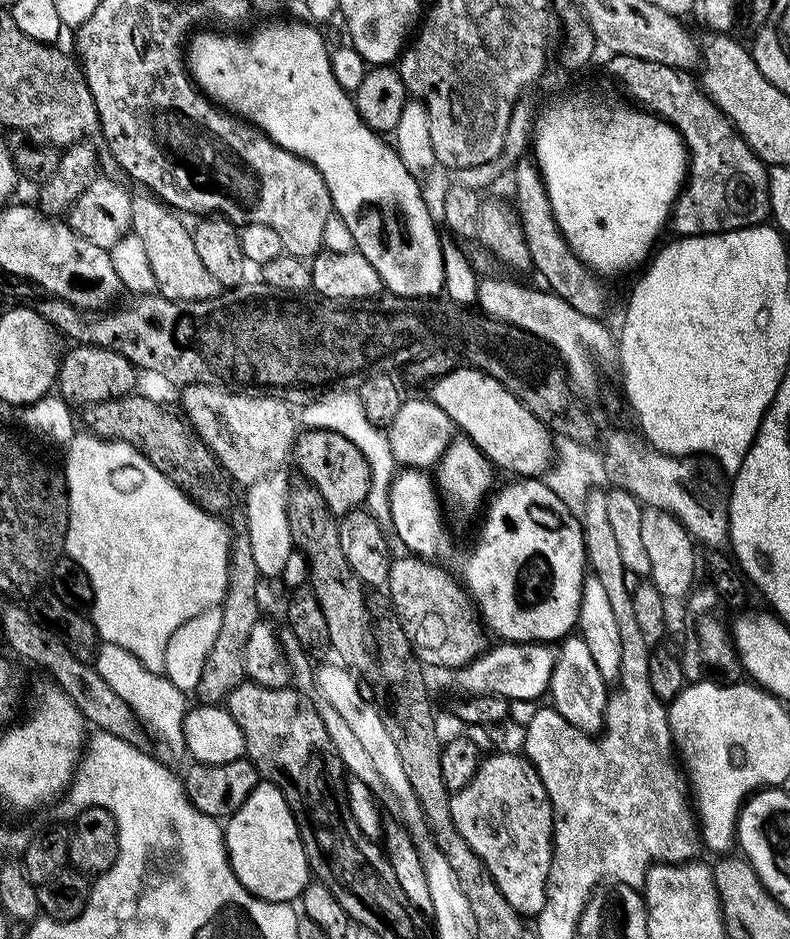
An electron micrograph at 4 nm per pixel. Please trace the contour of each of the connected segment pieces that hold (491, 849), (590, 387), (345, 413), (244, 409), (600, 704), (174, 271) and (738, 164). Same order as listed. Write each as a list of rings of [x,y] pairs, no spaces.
[[[512,752],[485,755],[474,778],[462,790],[451,793],[448,801],[458,834],[482,858],[498,890],[502,890],[502,898],[525,918],[539,916],[546,906],[552,865],[552,803],[528,757]]]
[[[481,279],[477,286],[479,311],[483,315],[501,320],[504,324],[513,324],[524,332],[529,332],[537,341],[545,340],[557,352],[559,363],[566,373],[567,383],[577,397],[592,396],[600,388],[600,372],[596,369],[595,356],[613,355],[614,336],[595,316],[578,314],[570,302],[550,290],[527,288],[524,284],[515,284],[512,280]]]
[[[352,390],[325,391],[299,409],[298,420],[304,428],[334,430],[334,434],[342,434],[342,438],[350,438],[350,442],[354,442],[354,446],[362,450],[370,466],[370,490],[366,504],[374,519],[383,521],[388,515],[388,488],[392,485],[392,477],[398,471],[398,461],[392,454],[389,433],[383,428],[374,426],[370,418],[366,418],[359,395]]]
[[[186,384],[181,392],[183,415],[231,479],[233,476],[241,486],[247,486],[285,467],[284,460],[286,464],[296,443],[298,420],[283,400],[205,384]]]
[[[569,634],[559,641],[556,648],[554,674],[548,683],[547,695],[552,696],[551,707],[568,723],[578,730],[596,734],[604,726],[604,710],[608,705],[610,688],[598,670],[598,662],[594,662],[590,654],[590,646],[586,646],[584,637]]]
[[[150,194],[133,195],[130,206],[131,235],[138,237],[146,250],[150,270],[154,270],[156,292],[171,300],[208,300],[221,291],[218,283],[194,250],[189,225],[184,225],[179,215],[162,200]]]
[[[612,54],[607,57],[608,60],[608,72],[614,79],[620,83],[619,91],[623,93],[625,97],[633,105],[639,106],[643,111],[651,112],[654,116],[659,116],[661,120],[672,124],[673,127],[680,132],[680,136],[684,139],[684,146],[688,150],[688,175],[686,177],[686,183],[683,188],[680,189],[680,195],[677,196],[675,204],[672,205],[672,215],[670,217],[670,228],[673,228],[677,237],[681,236],[698,236],[705,232],[729,232],[730,230],[738,230],[739,228],[752,228],[755,224],[765,223],[769,219],[770,213],[768,211],[768,168],[764,161],[760,160],[750,150],[750,146],[743,138],[738,134],[735,126],[732,125],[732,121],[728,119],[728,116],[722,114],[722,110],[716,103],[704,92],[700,87],[697,77],[693,75],[691,71],[683,68],[671,68],[666,66],[662,62],[650,62],[646,58],[634,58],[630,54],[622,54],[621,56]]]

